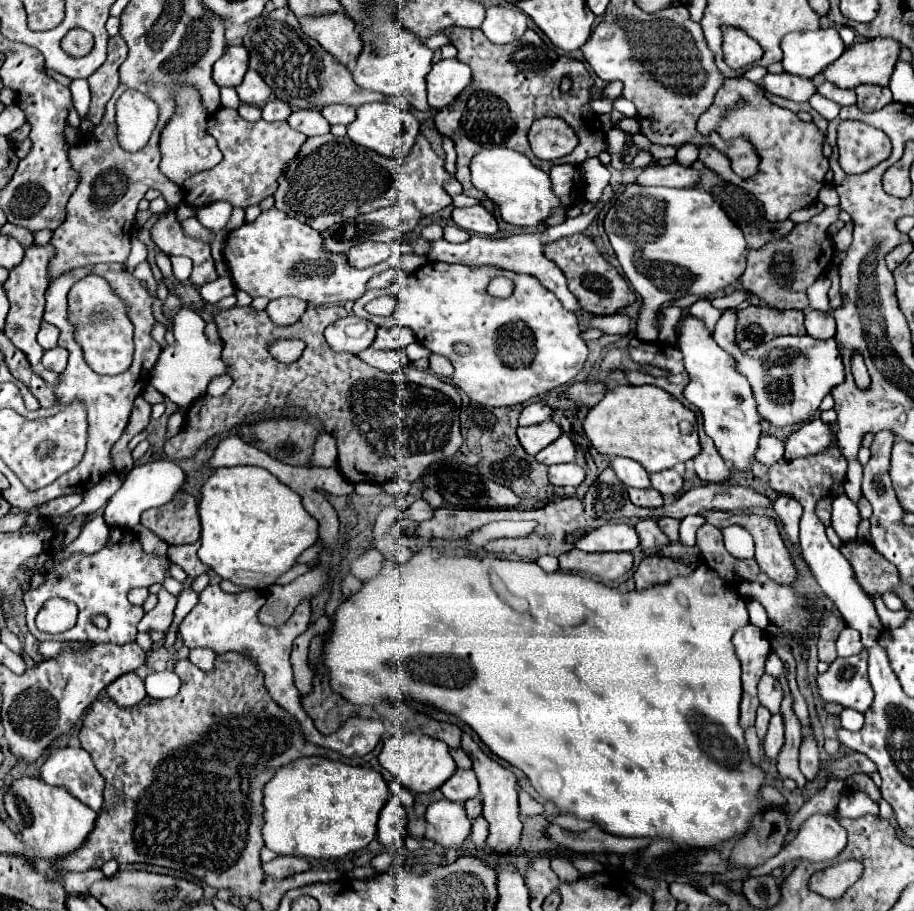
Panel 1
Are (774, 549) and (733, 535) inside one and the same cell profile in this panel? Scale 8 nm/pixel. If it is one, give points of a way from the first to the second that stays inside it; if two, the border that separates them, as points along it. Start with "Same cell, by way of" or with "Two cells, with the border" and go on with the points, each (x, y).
Two cells, with the border (722, 530), (732, 526), (732, 524), (739, 524), (747, 528), (753, 536), (755, 544), (753, 559)

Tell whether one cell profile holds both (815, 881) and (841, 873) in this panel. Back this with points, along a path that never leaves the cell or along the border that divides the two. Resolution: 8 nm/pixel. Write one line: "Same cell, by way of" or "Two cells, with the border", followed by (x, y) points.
Same cell, by way of (828, 882)

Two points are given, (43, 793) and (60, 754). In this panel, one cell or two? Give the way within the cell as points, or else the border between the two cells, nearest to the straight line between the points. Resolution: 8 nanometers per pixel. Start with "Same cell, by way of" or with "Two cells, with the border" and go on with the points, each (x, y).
Two cells, with the border (40, 777), (50, 786), (65, 788), (67, 793), (75, 796), (82, 804), (89, 806), (98, 814)

